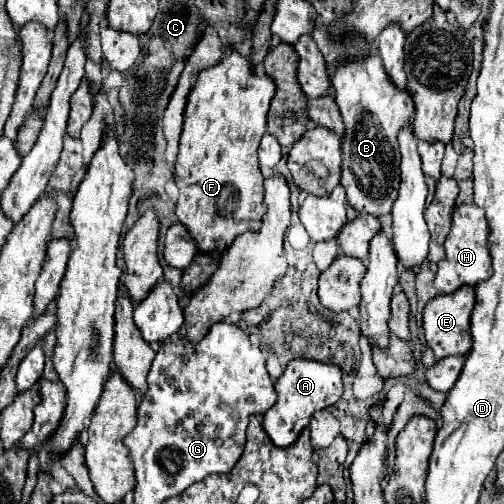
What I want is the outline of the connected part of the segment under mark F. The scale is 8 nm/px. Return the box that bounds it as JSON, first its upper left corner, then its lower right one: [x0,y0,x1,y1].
[175,50,281,254]

